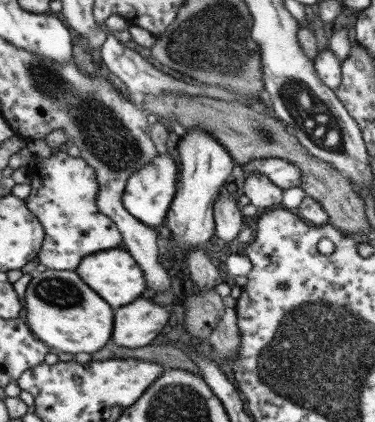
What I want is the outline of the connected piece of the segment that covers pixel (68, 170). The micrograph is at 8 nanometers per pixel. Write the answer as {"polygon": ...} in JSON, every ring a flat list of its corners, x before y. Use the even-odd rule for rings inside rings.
{"polygon":[[64,148,51,152,49,158,32,156,28,166,29,194,22,201,27,210,41,223,44,236,38,253,39,263,51,270,74,271,81,258,87,254,99,252,101,249,121,248,120,232,108,216,101,214,96,207,97,181,93,167,79,158,70,158]]}

